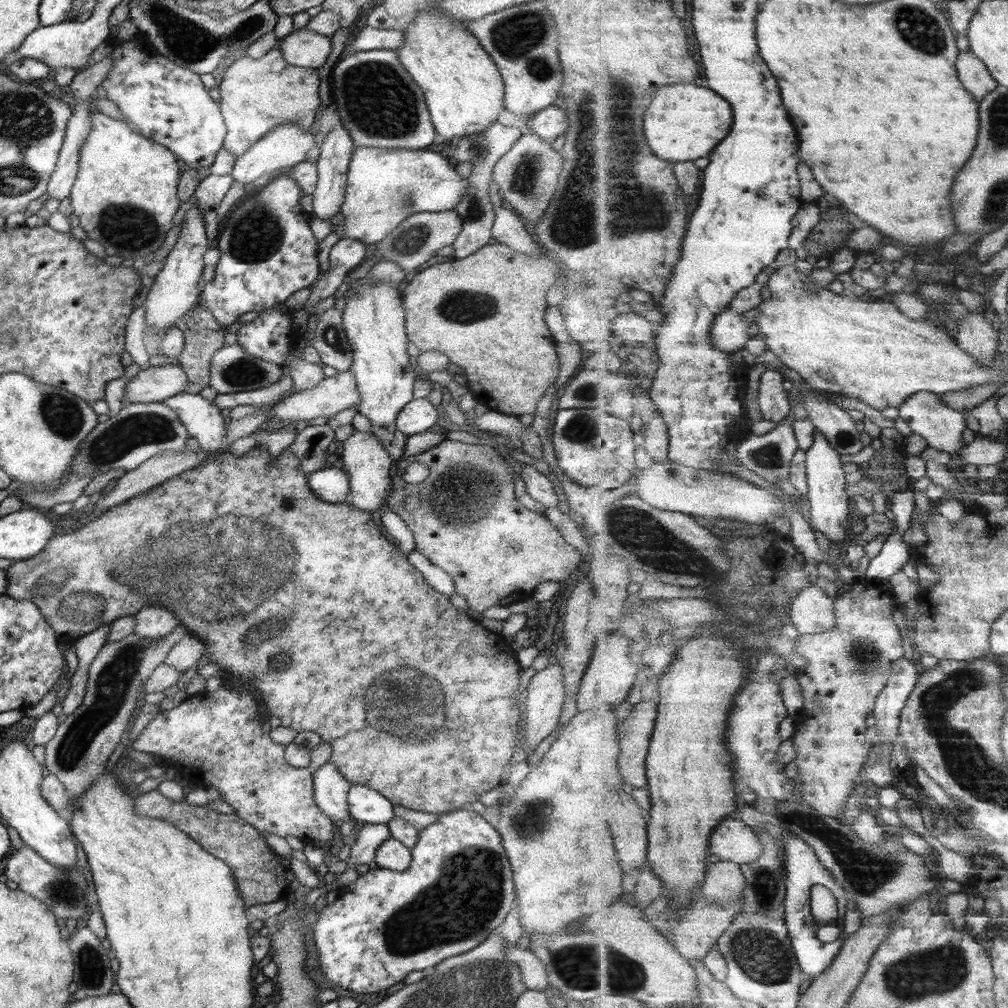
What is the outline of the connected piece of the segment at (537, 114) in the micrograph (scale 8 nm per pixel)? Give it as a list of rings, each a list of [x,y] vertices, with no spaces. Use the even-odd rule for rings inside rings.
[[[547,106],[547,108],[535,111],[526,118],[525,129],[536,134],[541,140],[552,141],[557,136],[564,134],[568,127],[567,112],[559,107]]]

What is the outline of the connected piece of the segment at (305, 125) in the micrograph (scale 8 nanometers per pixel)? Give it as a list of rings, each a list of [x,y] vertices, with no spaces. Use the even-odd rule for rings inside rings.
[[[277,48],[257,60],[246,55],[237,56],[217,86],[220,94],[218,105],[226,126],[222,146],[236,158],[280,124],[295,123],[300,129],[309,130],[320,104],[318,84],[316,69],[287,64]]]

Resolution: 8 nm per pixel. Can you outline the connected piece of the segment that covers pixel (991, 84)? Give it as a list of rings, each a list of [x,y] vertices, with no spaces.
[[[971,48],[960,54],[956,60],[956,67],[963,86],[979,102],[1000,85],[997,79],[993,78],[988,66],[971,51]]]

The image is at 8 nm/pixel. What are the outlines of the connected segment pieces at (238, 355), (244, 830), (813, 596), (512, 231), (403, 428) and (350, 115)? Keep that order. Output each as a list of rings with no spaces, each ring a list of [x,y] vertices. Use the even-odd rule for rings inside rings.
[[[238,344],[223,345],[210,358],[208,386],[218,394],[248,392],[275,384],[282,366],[249,356]]]
[[[157,788],[135,797],[134,807],[138,815],[167,821],[181,832],[187,833],[205,852],[222,860],[231,869],[245,909],[286,898],[289,892],[289,885],[285,881],[287,869],[280,865],[273,855],[275,852],[265,844],[258,830],[244,820],[239,820],[236,814],[218,813],[207,805],[191,805],[184,799],[172,801],[161,795]]]
[[[808,585],[794,599],[790,620],[801,635],[831,630],[836,625],[835,601],[816,585]]]
[[[506,205],[495,207],[493,218],[491,238],[496,240],[497,243],[508,246],[526,255],[551,257],[531,241],[531,235],[525,231],[525,228],[521,224],[521,221],[517,219],[514,211]]]
[[[426,398],[412,399],[397,414],[395,429],[405,437],[423,433],[435,424],[438,413],[438,408],[433,407]]]
[[[395,51],[345,52],[331,67],[331,97],[354,148],[419,150],[433,142],[436,132],[423,93],[397,60]]]

